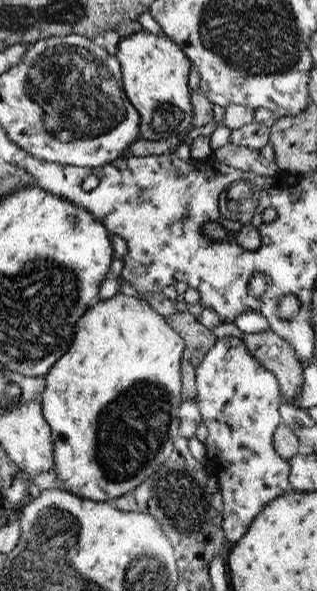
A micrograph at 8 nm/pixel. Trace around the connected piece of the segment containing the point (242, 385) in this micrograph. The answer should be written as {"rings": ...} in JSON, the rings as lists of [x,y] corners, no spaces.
{"rings":[[[232,336],[217,338],[216,344],[196,368],[195,385],[197,395],[194,399],[199,405],[203,424],[208,429],[205,444],[206,458],[215,459],[226,465],[225,469],[215,468],[213,474],[217,477],[223,497],[223,508],[220,512],[223,517],[223,530],[226,531],[228,540],[233,544],[248,531],[252,521],[272,500],[295,491],[293,487],[290,487],[291,483],[288,483],[290,467],[274,447],[275,431],[282,421],[279,413],[279,408],[284,403],[282,391],[279,389],[278,378],[275,374],[256,360],[242,338]]]}

